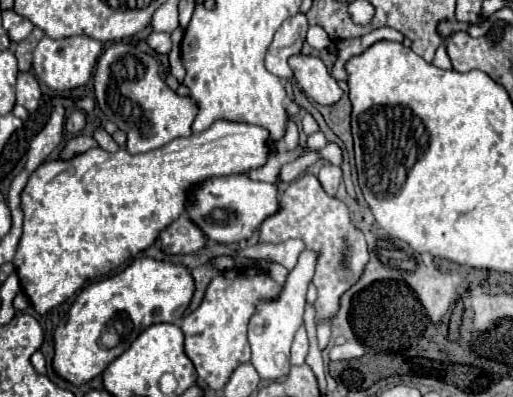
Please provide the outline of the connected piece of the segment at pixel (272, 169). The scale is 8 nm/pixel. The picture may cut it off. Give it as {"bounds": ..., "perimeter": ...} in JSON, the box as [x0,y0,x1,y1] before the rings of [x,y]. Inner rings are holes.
{"bounds":[248,147,302,183],"perimeter":[[[296,147],[294,151],[282,151],[282,149],[280,149],[278,155],[272,155],[270,161],[268,161],[264,167],[260,167],[260,169],[256,169],[256,171],[250,171],[248,177],[250,177],[250,179],[256,179],[256,181],[278,183],[278,171],[280,171],[280,167],[282,167],[284,163],[288,163],[288,161],[294,161],[294,159],[300,155],[300,151],[302,151],[302,147]]]}

